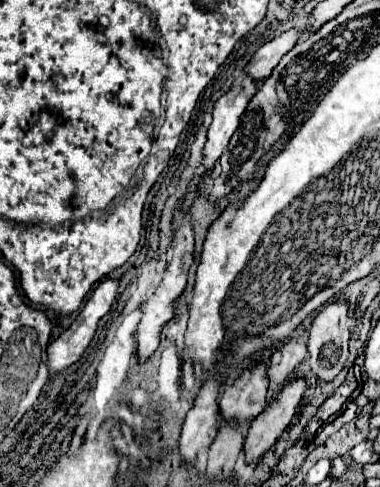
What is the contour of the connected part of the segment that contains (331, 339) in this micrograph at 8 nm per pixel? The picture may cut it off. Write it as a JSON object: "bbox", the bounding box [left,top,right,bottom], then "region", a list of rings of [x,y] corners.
{"bbox":[308,297,348,381],"region":[[[338,297],[336,301],[326,303],[318,315],[314,317],[310,337],[308,337],[308,351],[310,351],[310,365],[316,375],[324,381],[332,381],[344,367],[344,361],[348,359],[348,299]]]}

